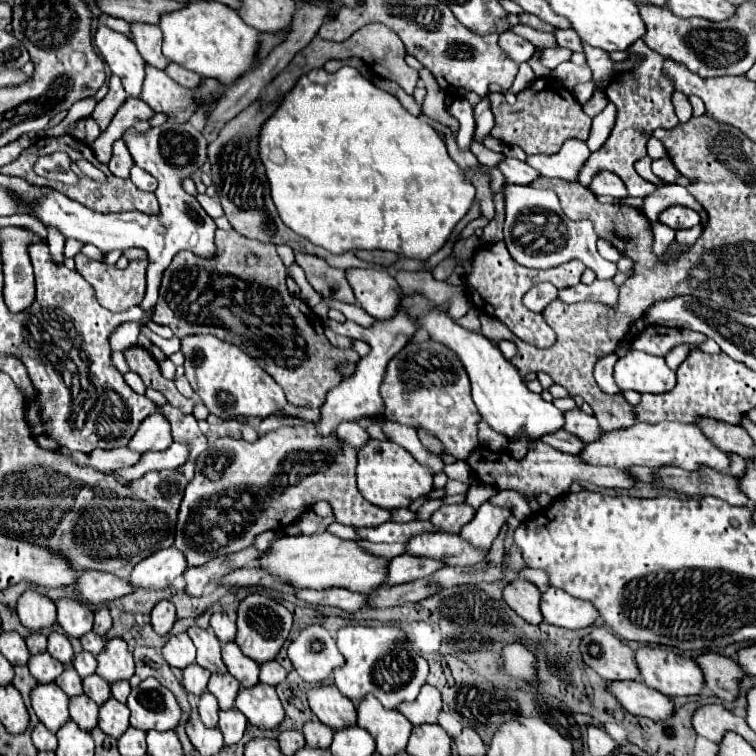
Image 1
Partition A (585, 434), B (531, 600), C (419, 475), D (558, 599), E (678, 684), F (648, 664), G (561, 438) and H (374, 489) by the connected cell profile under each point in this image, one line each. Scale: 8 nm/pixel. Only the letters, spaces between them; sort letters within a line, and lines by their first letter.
A
B
C H
D
E F
G

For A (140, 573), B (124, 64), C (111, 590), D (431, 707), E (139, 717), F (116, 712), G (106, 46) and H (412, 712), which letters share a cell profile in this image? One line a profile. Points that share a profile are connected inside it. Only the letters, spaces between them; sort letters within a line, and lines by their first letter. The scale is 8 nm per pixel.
A
B G
C
D H
E
F

